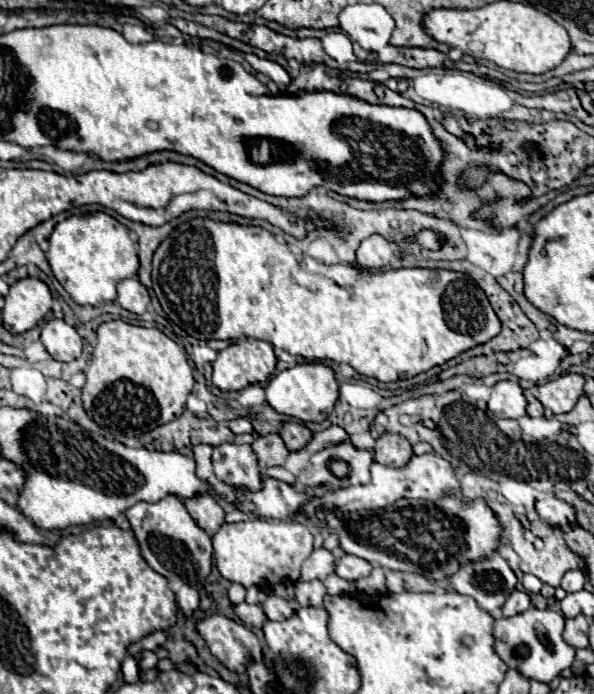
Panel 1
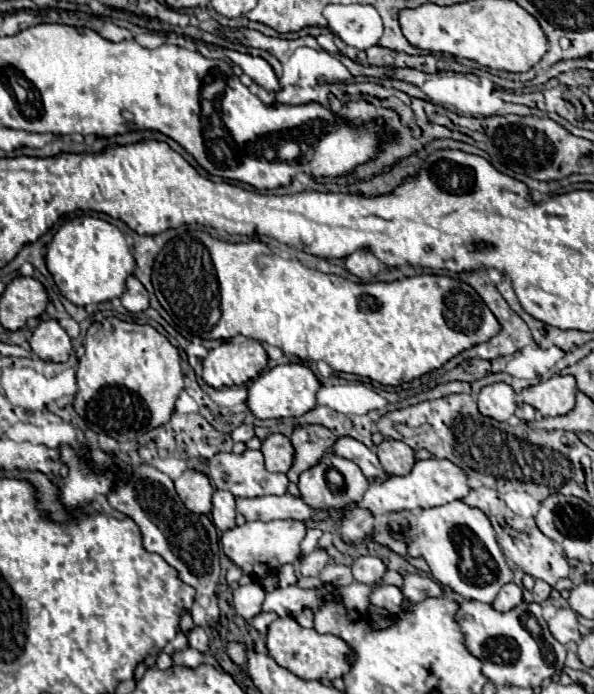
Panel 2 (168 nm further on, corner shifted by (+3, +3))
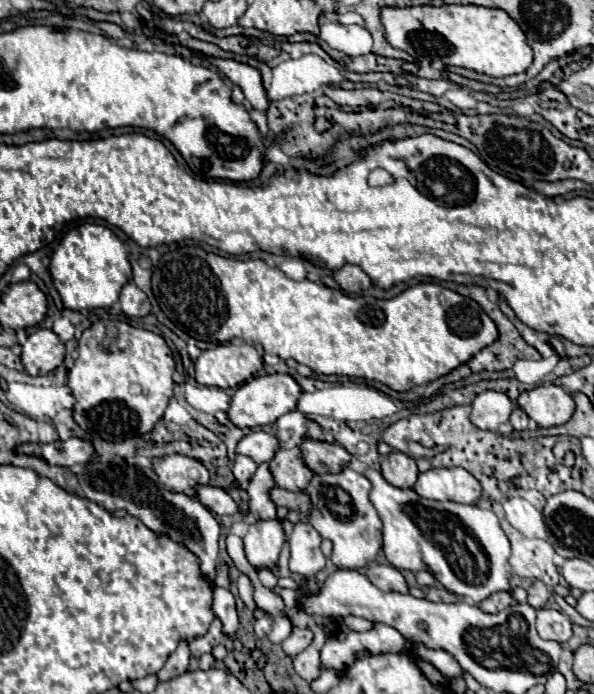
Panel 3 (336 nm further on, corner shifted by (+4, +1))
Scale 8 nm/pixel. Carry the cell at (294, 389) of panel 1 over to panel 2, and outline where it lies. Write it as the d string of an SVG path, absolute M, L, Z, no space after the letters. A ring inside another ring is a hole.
M284 364L268 372L262 372L256 380L248 384L248 406L256 418L288 418L304 416L316 406L316 394L320 390L320 380L304 364Z

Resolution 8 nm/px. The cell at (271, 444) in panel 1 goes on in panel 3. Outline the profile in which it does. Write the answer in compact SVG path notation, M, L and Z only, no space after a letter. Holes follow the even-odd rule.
M279 448L275 458L269 462L269 470L277 486L285 490L305 490L309 486L309 480L313 478L313 472L305 466L299 448Z

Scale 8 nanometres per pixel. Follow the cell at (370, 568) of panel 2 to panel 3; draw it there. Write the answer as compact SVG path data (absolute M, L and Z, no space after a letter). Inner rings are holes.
M375 564L375 566L369 566L365 574L383 592L405 592L405 594L409 592L409 586L407 586L403 574L393 566Z

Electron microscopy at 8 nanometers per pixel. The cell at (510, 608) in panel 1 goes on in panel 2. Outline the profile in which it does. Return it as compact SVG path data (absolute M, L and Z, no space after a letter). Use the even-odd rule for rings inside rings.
M506 584L502 586L500 594L496 596L496 600L492 602L492 606L500 612L506 612L506 610L512 610L514 606L522 604L522 590L516 586L516 584Z

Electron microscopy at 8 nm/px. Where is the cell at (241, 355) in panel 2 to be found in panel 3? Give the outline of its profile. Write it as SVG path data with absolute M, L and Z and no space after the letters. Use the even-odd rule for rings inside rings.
M219 344L203 350L195 360L195 380L203 386L237 388L263 368L263 360L251 344Z

